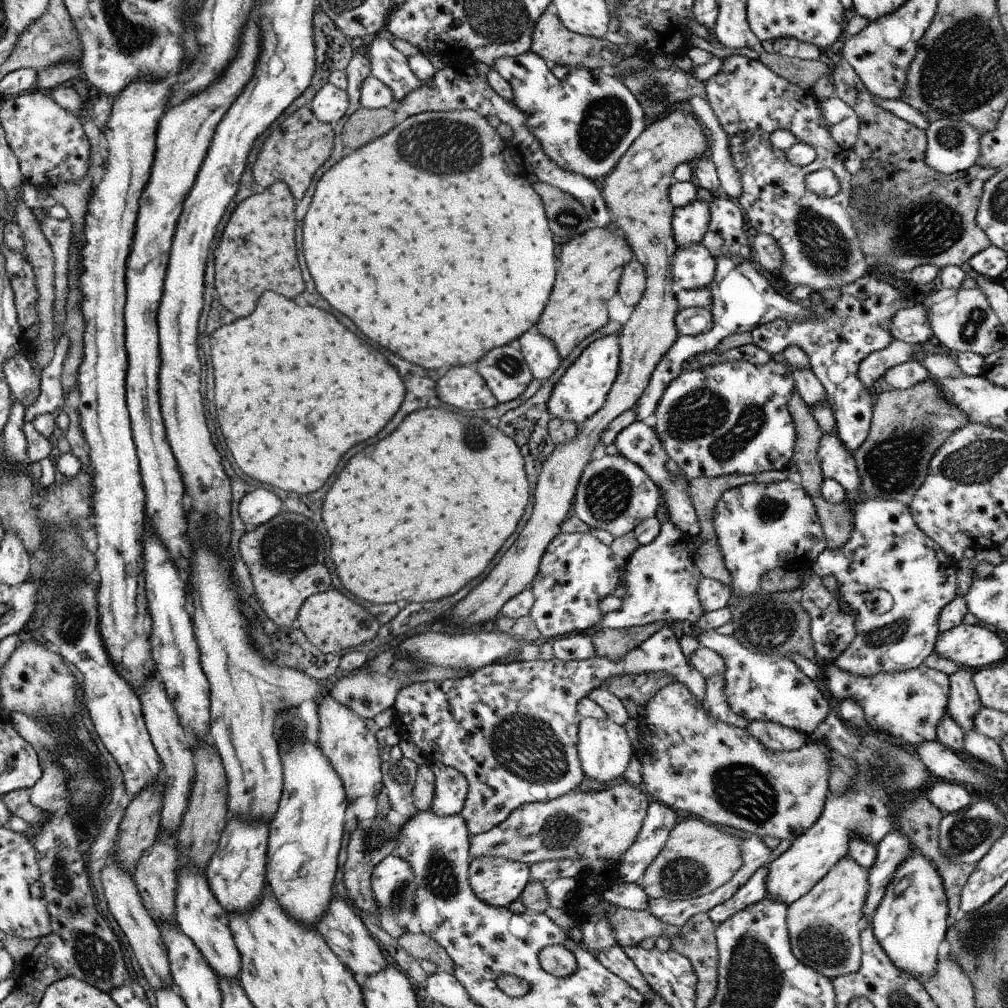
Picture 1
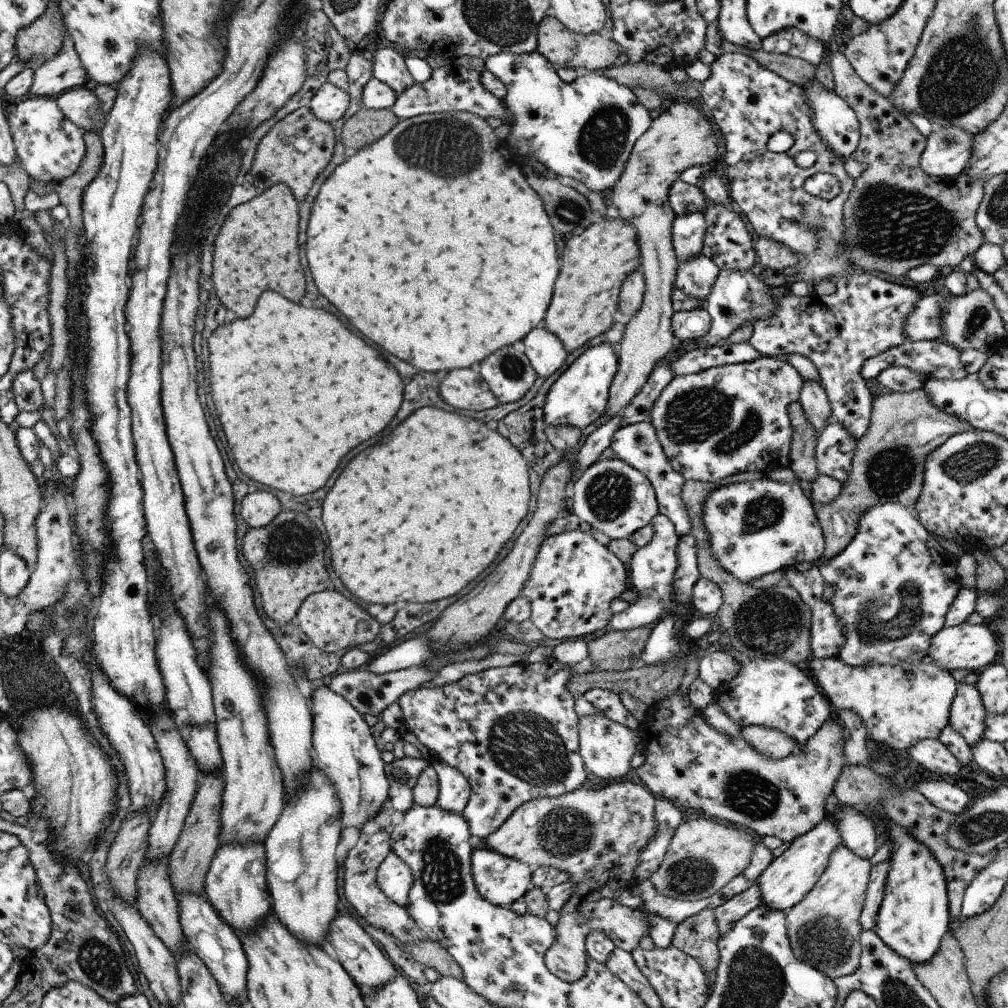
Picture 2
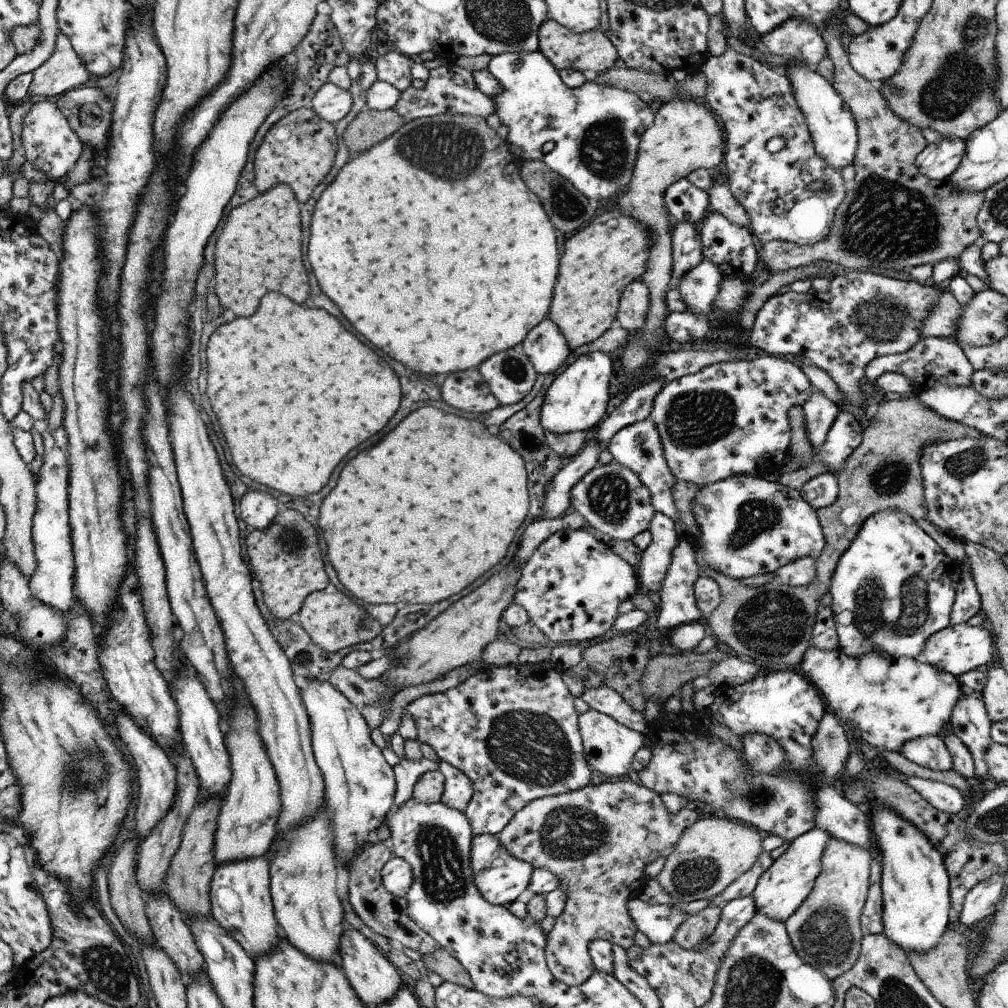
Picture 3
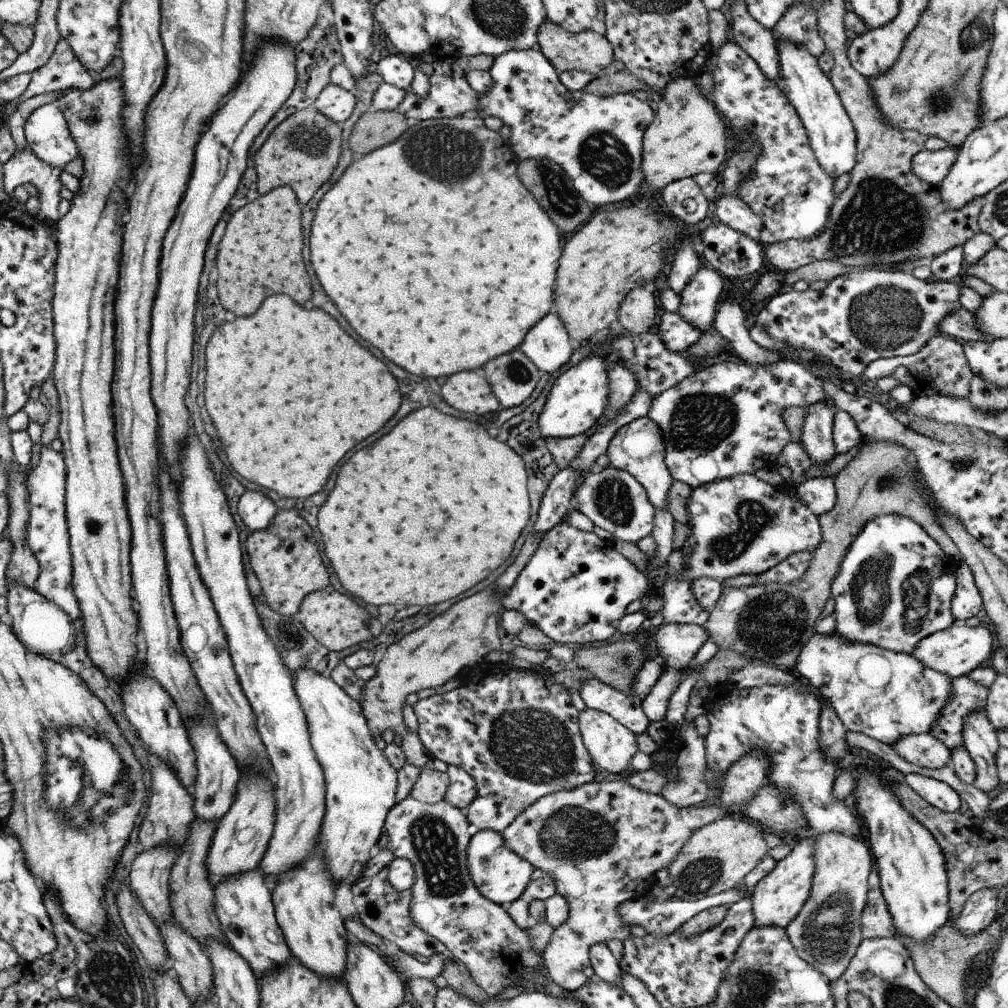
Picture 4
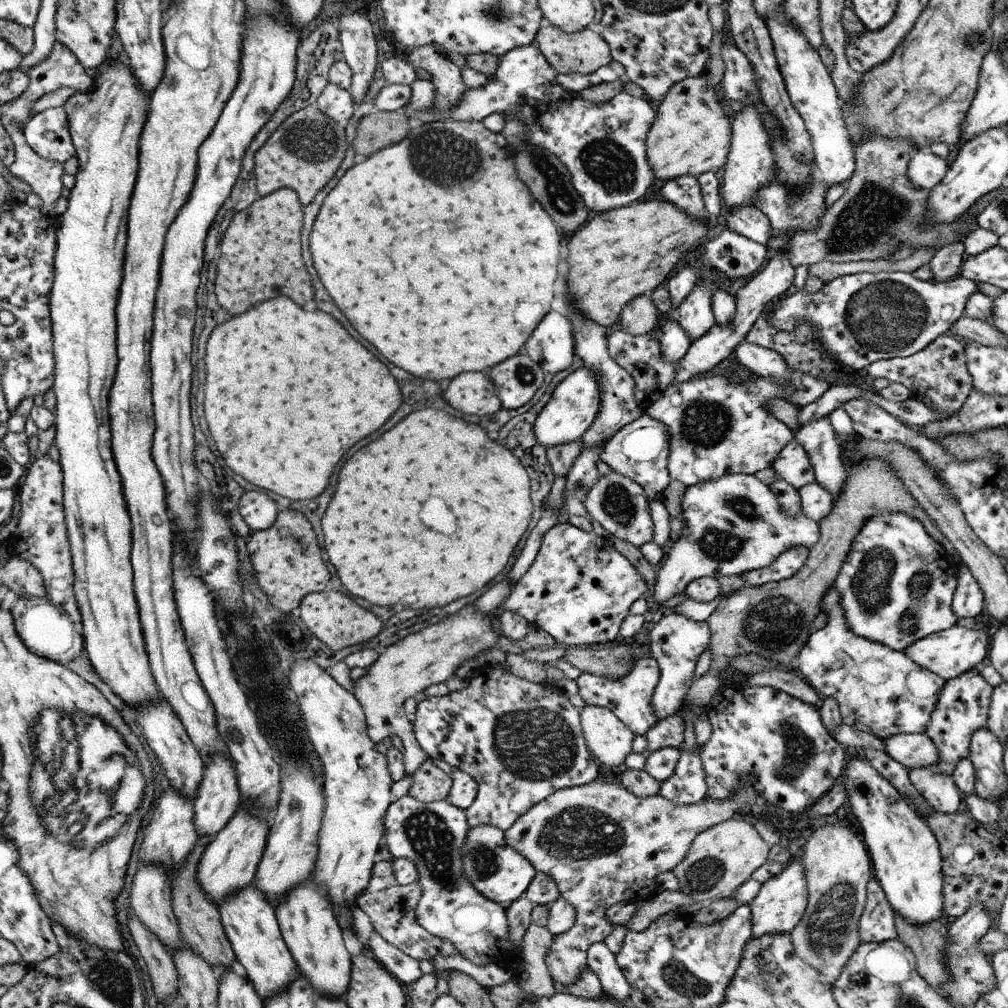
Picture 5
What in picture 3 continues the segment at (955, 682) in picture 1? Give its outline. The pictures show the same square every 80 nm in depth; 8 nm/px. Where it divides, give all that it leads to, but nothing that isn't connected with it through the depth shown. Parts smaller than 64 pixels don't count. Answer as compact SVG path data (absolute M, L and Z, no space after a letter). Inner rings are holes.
M978 691L964 694L952 709L950 724L953 734L971 752L977 777L988 779L985 756L988 747L994 742L991 737L992 722L988 718L982 694Z

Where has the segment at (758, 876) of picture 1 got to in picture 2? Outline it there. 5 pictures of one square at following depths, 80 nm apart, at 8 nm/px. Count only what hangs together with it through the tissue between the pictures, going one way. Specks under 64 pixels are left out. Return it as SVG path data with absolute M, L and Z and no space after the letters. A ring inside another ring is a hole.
M754 883L747 891L737 894L729 901L714 909L720 936L725 935L736 921L746 916L752 909L762 904L760 889Z

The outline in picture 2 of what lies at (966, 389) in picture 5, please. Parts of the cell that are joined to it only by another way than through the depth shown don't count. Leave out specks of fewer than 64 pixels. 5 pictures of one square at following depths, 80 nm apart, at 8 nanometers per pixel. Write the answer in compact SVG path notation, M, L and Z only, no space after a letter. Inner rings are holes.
M932 339L925 341L906 341L897 347L889 348L882 354L869 358L864 362L861 375L865 380L872 380L884 370L892 367L909 368L912 372L918 373L924 378L928 379L954 379L960 380L966 378L969 372L966 370L961 359L961 351L955 346L952 346L946 340Z

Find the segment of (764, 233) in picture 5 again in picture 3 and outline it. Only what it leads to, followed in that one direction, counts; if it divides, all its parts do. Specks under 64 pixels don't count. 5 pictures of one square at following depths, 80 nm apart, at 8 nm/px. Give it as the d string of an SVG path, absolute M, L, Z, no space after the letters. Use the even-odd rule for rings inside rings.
M713 184L711 189L706 192L709 194L710 209L712 211L720 213L733 225L744 227L751 232L751 220L748 211L734 198L728 185L715 186Z

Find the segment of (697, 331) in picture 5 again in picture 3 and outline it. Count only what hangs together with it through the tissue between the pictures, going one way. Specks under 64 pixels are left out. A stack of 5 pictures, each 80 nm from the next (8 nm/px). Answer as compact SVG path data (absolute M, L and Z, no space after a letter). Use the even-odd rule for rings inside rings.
M707 259L687 272L680 280L677 289L687 304L688 310L710 317L714 301L724 280L720 269Z

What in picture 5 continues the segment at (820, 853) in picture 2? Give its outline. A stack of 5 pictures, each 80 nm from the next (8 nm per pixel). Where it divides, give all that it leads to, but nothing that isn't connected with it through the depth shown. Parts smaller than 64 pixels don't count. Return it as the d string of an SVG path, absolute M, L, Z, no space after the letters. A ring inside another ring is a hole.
M800 858L783 868L783 871L761 884L759 895L749 903L751 910L752 938L766 935L790 934L808 908L807 880Z

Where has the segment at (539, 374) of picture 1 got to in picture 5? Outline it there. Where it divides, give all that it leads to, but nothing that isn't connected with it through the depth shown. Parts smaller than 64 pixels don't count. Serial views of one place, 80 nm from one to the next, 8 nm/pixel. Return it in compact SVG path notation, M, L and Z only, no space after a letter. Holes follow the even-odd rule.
M548 312L535 328L523 350L543 370L555 375L574 362L574 325L560 312Z

